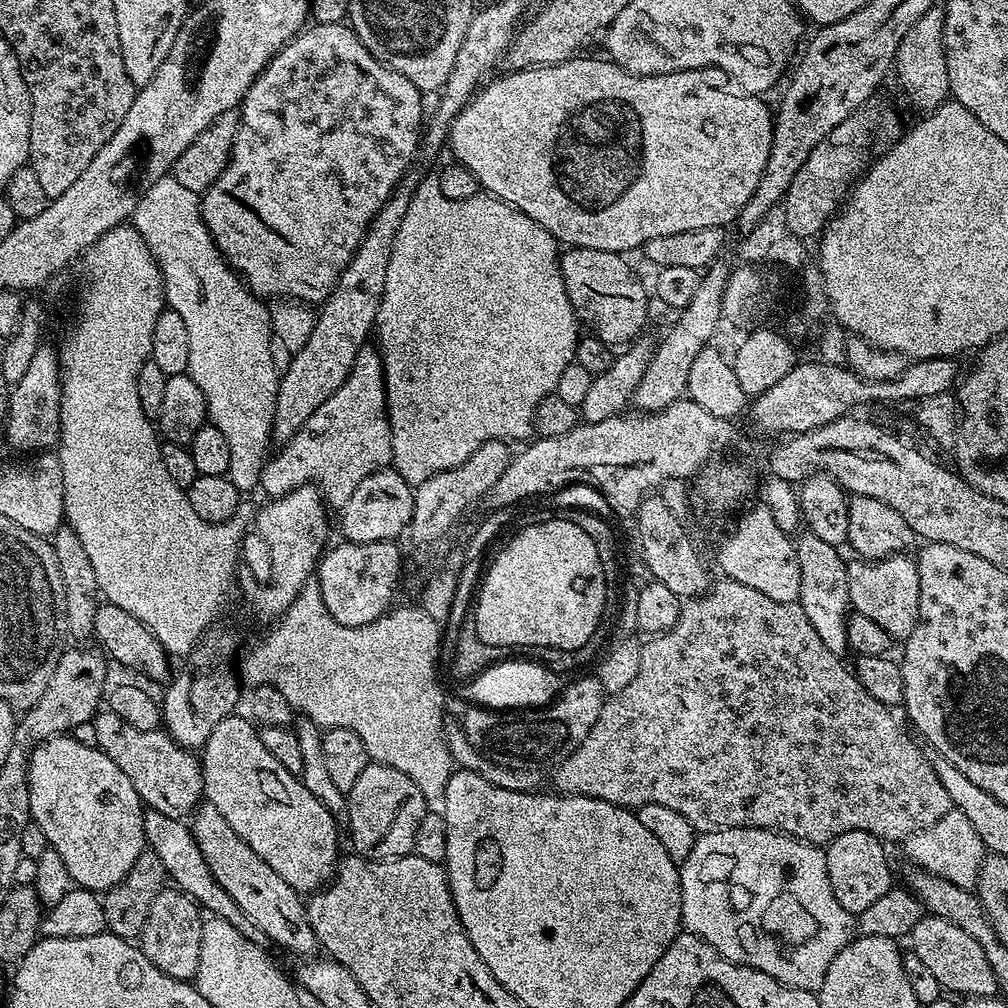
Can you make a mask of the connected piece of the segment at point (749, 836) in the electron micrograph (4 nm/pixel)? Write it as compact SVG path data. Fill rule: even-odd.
M731 828L697 835L694 850L690 850L690 858L679 865L680 893L682 894L683 931L702 938L722 958L735 964L744 964L747 968L756 968L760 972L770 974L778 982L790 985L791 988L801 988L807 992L816 992L826 978L826 970L830 970L830 962L834 962L837 954L854 938L853 913L842 910L838 906L838 898L834 898L834 890L830 886L830 878L826 874L826 858L819 847L806 844L802 840L794 840L779 832L769 832L767 828Z

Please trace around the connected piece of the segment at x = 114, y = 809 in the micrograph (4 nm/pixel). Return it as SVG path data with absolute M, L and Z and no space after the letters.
M70 734L52 736L37 743L28 759L28 794L31 823L42 826L49 848L57 851L66 864L73 885L103 894L126 878L130 866L134 866L141 852L145 851L145 805L134 786L130 786L130 778L126 778L126 774L122 774L122 770L118 770L99 748L82 746L82 742Z

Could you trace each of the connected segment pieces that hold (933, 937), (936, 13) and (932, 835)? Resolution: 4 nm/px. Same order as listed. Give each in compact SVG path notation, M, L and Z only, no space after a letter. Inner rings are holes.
M924 914L914 926L910 941L912 941L911 951L916 952L918 958L922 958L923 964L933 972L934 978L938 978L940 987L945 993L957 992L960 998L997 995L994 970L990 966L990 962L986 962L986 954L982 950L982 946L978 946L978 942L974 942L974 938L970 938L970 934L966 934L966 930L954 926L954 922L946 922L946 918Z
M937 6L926 10L910 30L906 30L906 38L896 51L894 77L900 83L904 96L916 108L921 108L921 113L931 113L945 100L949 99L948 67L944 53L944 9Z
M957 810L950 811L934 826L922 830L918 834L907 837L903 841L904 852L913 860L915 867L922 872L952 882L959 888L971 889L976 883L980 867L986 859L986 849L974 827L967 821L965 814Z

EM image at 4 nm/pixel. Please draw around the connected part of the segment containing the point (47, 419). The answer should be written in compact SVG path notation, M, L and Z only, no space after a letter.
M42 346L38 354L26 369L26 378L11 389L8 397L8 415L3 421L4 436L16 448L21 448L24 454L36 454L41 450L52 450L60 442L60 358L55 347Z

